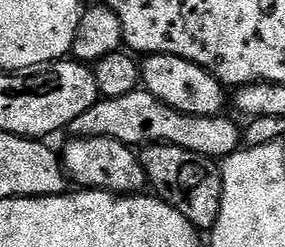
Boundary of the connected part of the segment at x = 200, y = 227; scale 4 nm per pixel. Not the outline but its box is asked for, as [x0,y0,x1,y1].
[138,145,222,231]

